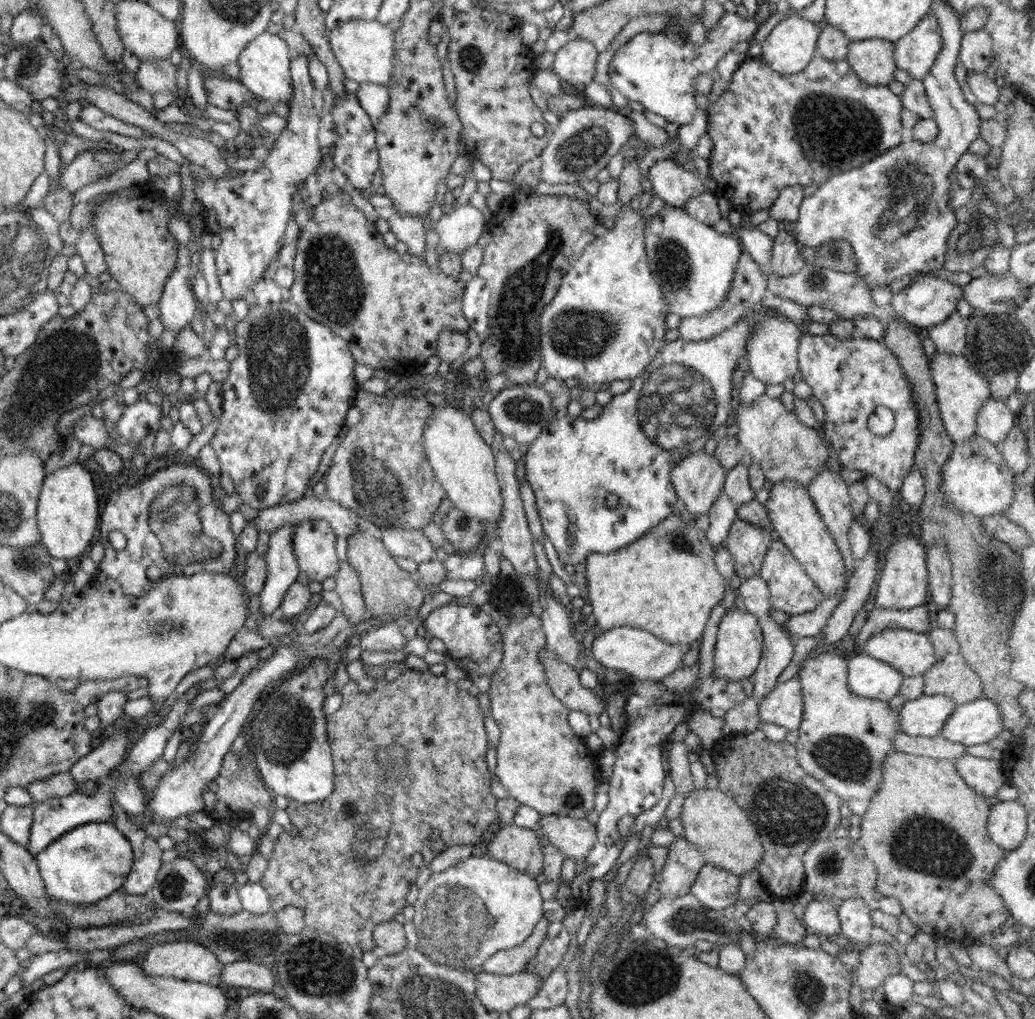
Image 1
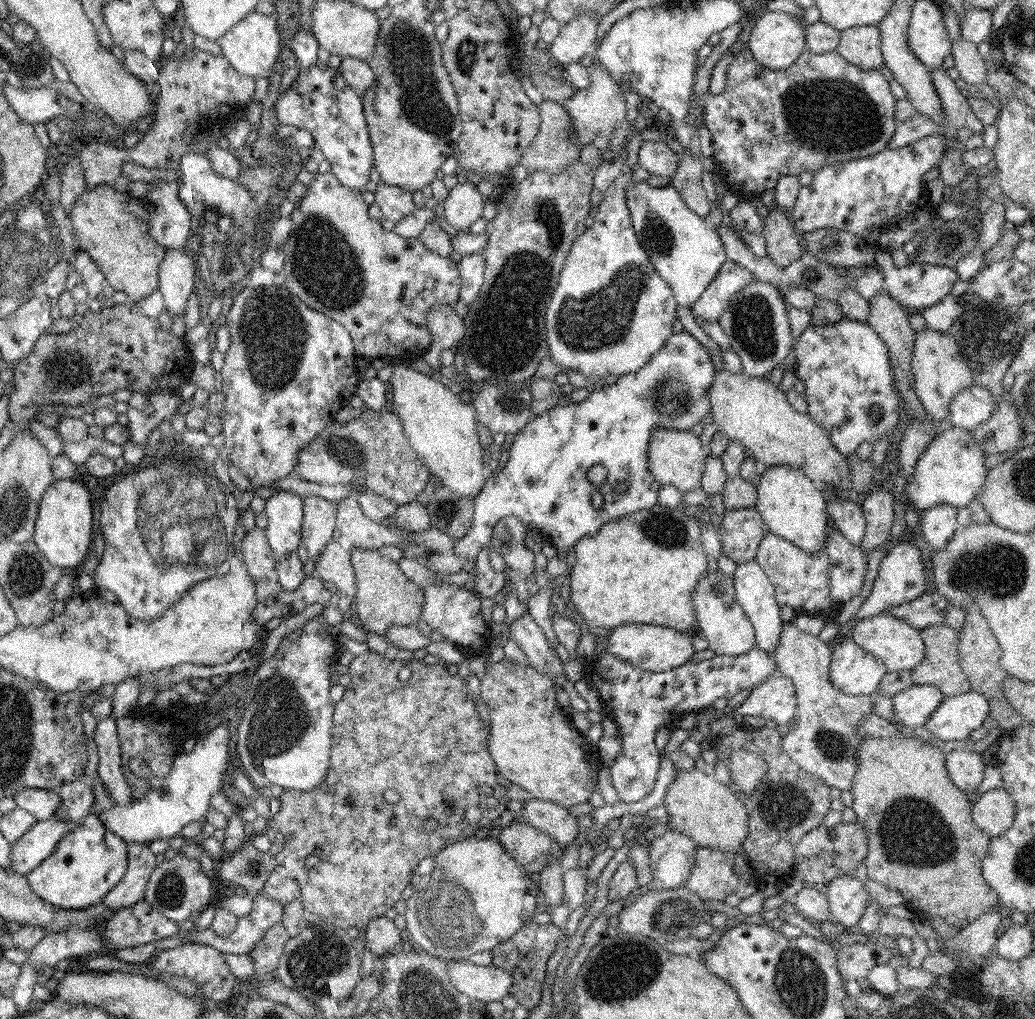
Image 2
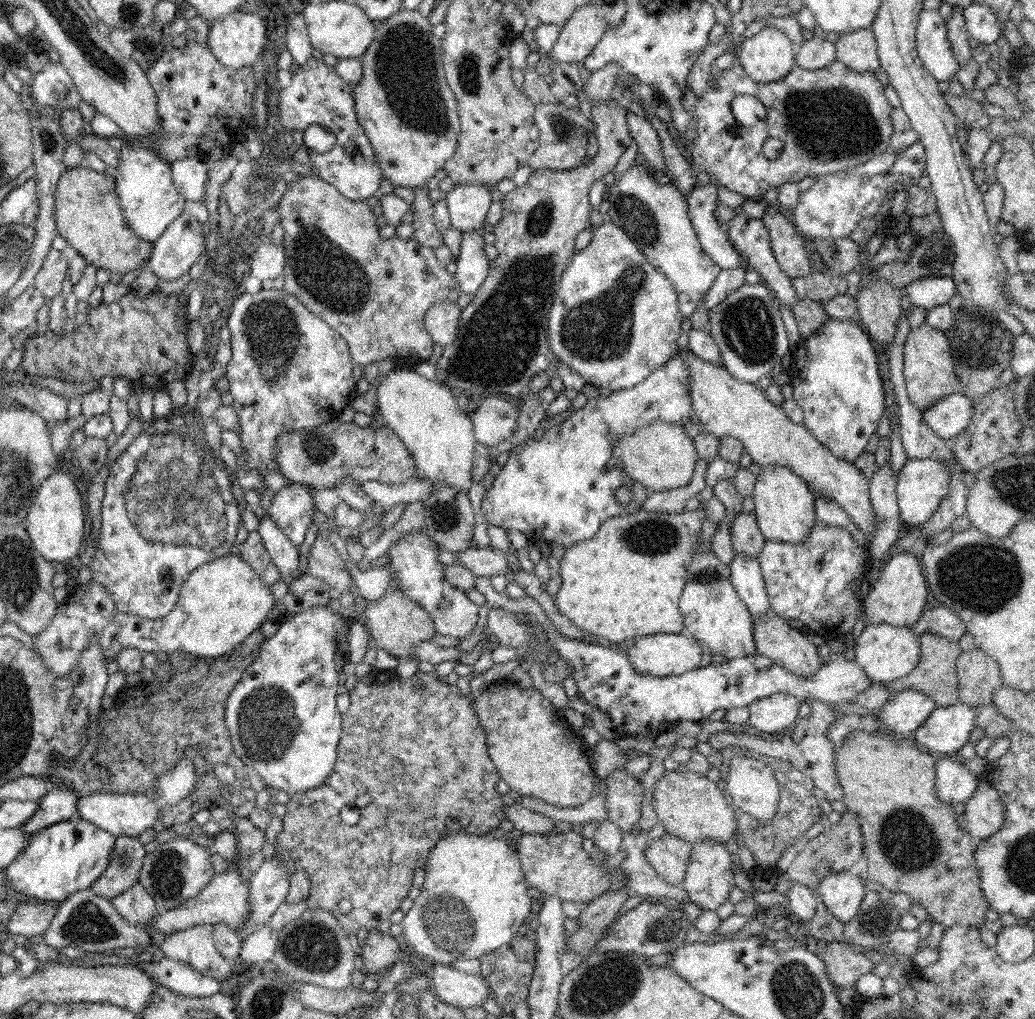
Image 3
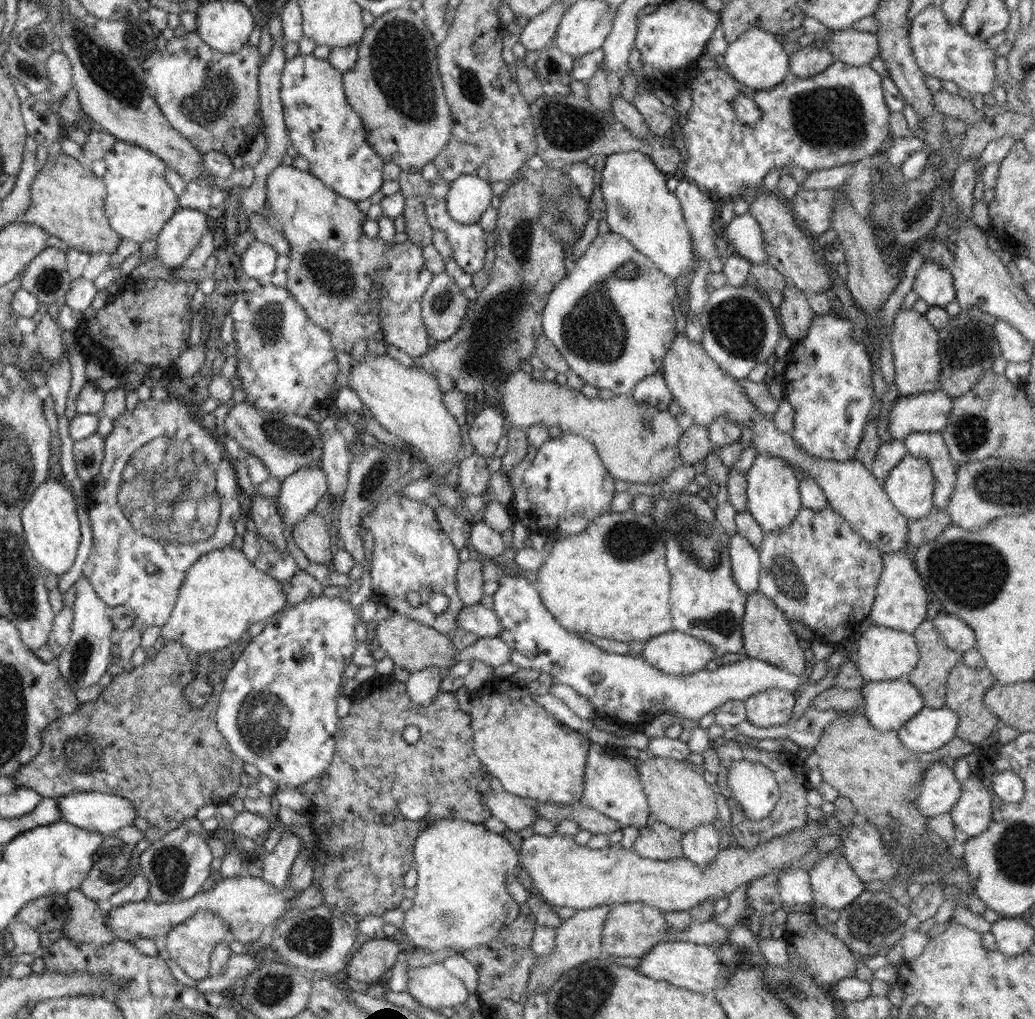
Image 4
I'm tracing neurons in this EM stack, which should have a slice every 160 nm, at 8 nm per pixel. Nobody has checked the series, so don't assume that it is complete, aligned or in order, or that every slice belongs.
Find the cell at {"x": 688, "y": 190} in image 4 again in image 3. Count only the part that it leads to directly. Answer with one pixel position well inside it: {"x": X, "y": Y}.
{"x": 701, "y": 205}

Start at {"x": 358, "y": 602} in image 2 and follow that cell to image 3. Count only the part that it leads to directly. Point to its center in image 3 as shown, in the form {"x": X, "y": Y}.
{"x": 395, "y": 624}

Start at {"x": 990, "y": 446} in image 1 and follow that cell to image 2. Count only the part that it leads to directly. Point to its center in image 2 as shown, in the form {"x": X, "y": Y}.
{"x": 952, "y": 472}

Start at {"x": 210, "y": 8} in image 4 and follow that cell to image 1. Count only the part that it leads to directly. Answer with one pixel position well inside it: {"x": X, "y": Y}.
{"x": 265, "y": 69}

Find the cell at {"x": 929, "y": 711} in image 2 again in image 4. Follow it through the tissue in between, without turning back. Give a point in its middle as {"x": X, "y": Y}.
{"x": 888, "y": 705}

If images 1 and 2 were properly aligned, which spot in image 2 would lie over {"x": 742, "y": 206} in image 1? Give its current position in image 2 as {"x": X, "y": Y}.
{"x": 740, "y": 197}

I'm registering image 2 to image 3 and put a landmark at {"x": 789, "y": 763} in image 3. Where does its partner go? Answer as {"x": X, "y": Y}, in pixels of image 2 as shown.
{"x": 787, "y": 754}

